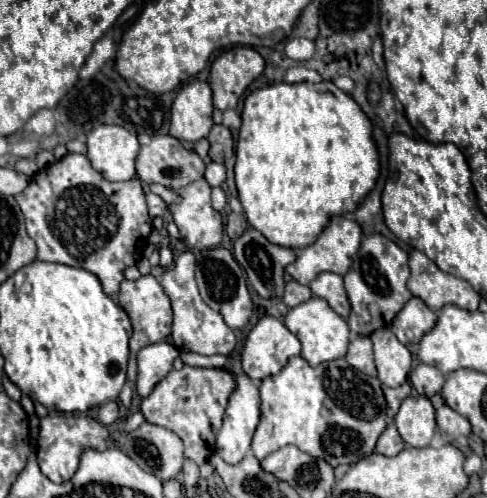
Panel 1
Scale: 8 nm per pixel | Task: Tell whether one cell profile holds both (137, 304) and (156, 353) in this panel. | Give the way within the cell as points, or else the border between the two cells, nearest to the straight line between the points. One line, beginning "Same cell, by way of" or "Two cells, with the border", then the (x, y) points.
Two cells, with the border (137, 378), (138, 353), (143, 348), (146, 348), (151, 344), (166, 341)

